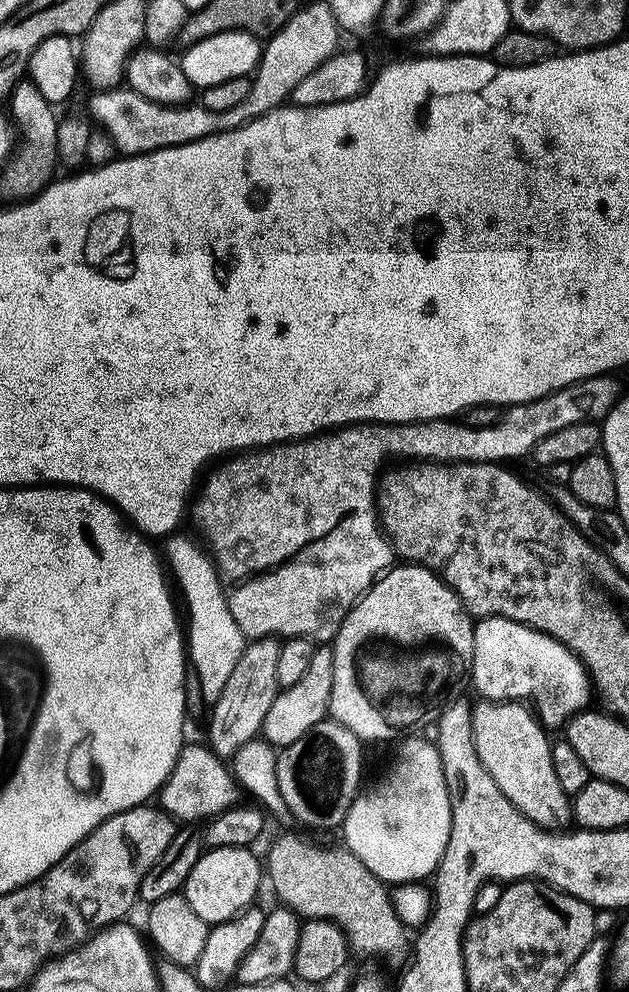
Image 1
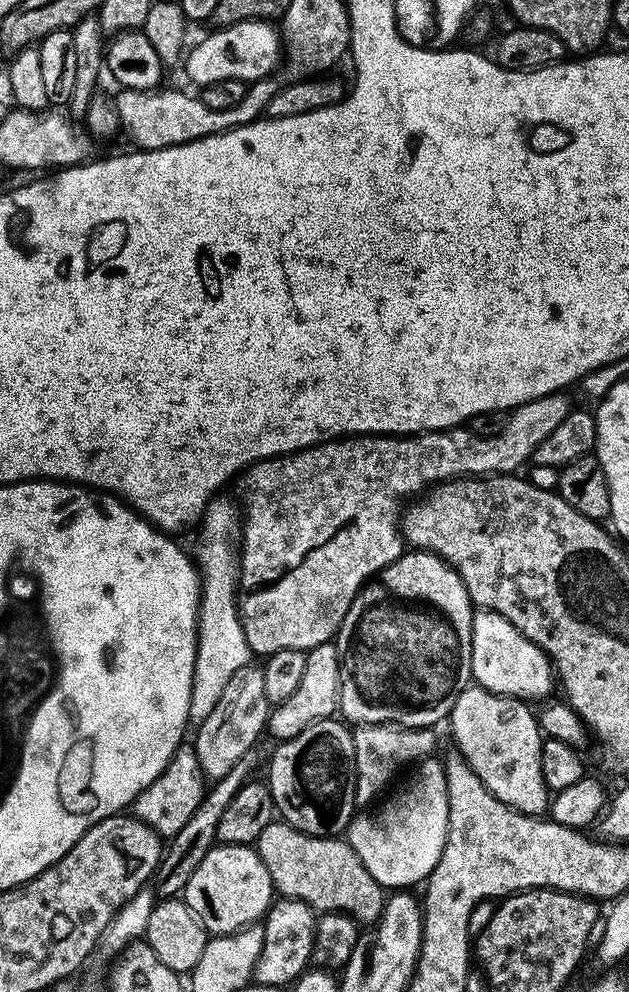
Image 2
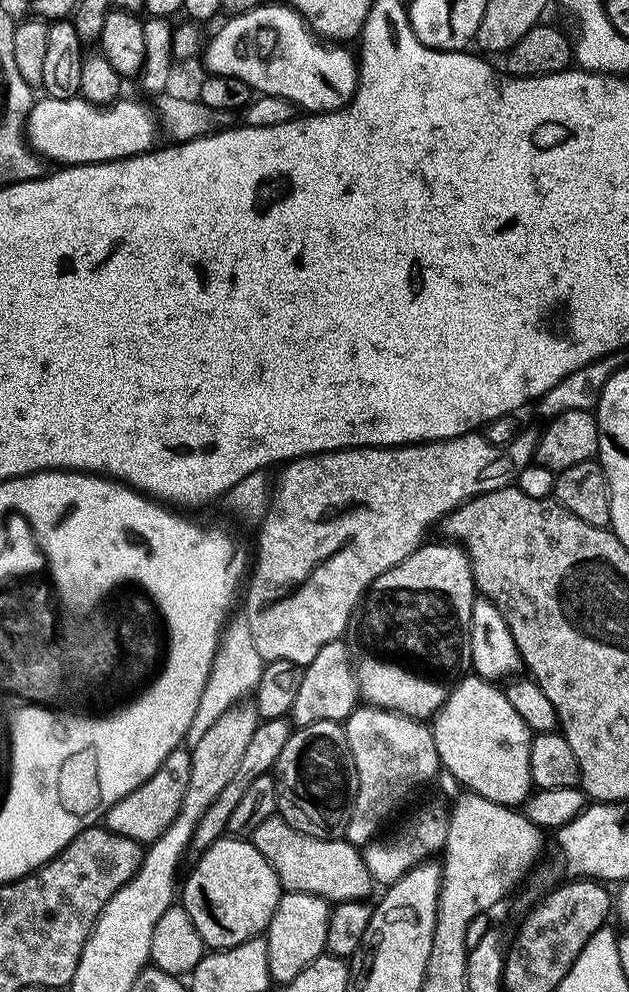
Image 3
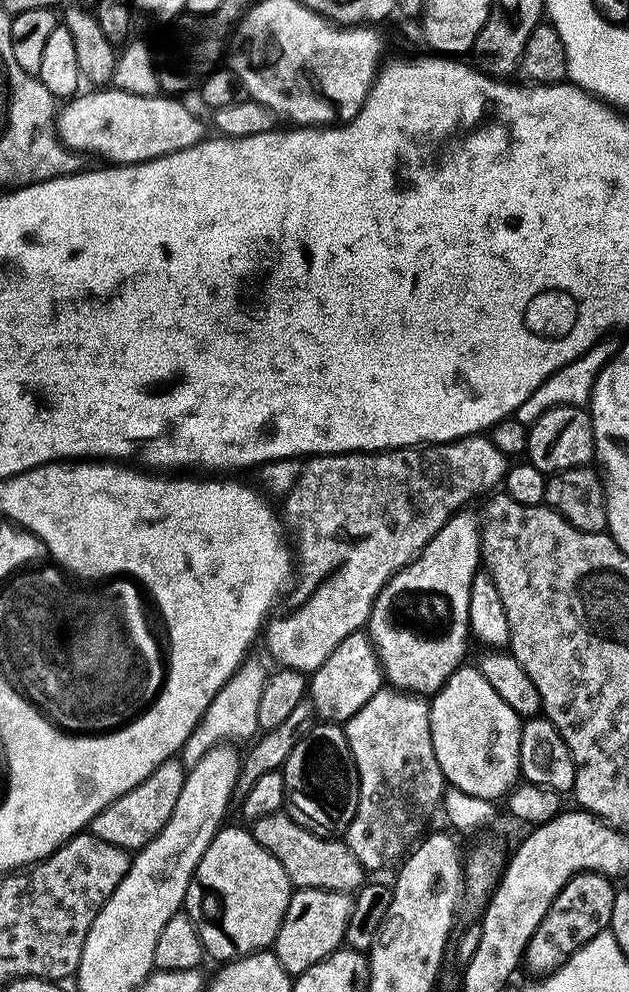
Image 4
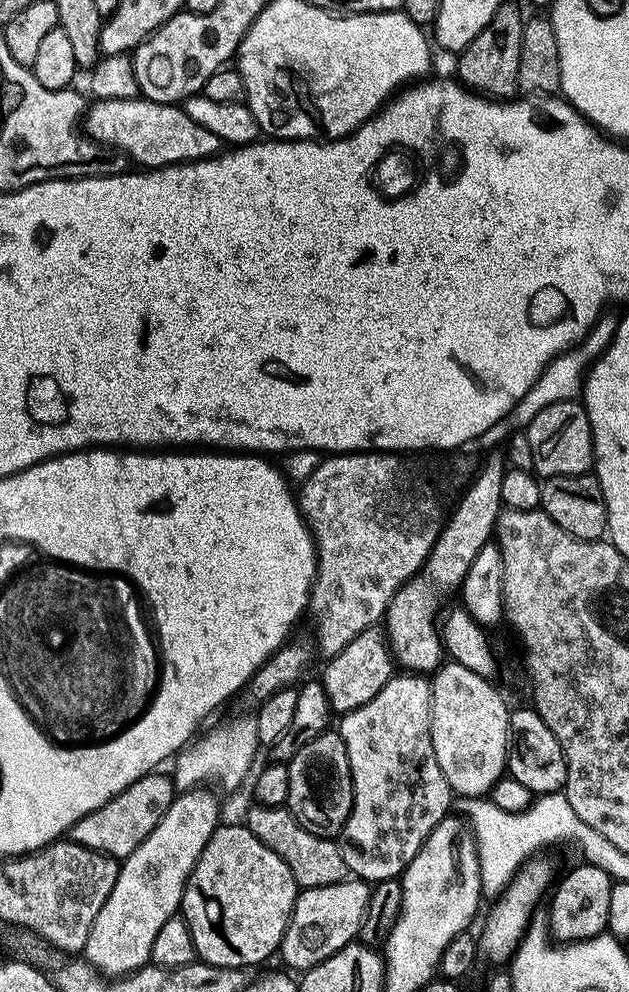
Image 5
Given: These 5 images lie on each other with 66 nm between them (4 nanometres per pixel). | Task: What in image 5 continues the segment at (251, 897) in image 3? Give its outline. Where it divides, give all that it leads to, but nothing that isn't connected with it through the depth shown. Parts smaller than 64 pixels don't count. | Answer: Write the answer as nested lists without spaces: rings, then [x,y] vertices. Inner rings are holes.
[[[247,826],[217,828],[214,838],[202,850],[196,869],[188,879],[182,915],[190,926],[197,957],[215,968],[253,970],[279,953],[292,911],[296,905],[298,885],[290,866],[267,848]]]

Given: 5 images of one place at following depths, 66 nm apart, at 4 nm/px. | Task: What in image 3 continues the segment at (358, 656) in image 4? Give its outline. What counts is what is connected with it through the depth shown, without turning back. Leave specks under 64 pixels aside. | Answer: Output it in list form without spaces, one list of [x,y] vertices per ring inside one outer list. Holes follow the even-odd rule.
[[[335,640],[304,668],[302,691],[298,693],[298,702],[294,702],[291,721],[296,728],[314,726],[318,722],[346,722],[352,716],[360,702],[359,681],[350,664],[350,652],[346,642]]]

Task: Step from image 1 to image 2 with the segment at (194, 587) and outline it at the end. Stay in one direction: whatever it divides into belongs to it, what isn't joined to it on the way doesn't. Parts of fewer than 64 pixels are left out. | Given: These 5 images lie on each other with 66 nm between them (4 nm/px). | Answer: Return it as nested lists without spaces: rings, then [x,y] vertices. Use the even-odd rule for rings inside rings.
[[[221,494],[208,505],[204,514],[202,529],[204,533],[196,544],[194,560],[202,576],[202,595],[200,597],[200,645],[196,655],[196,677],[190,702],[189,721],[199,726],[214,714],[214,706],[222,702],[226,686],[238,670],[249,667],[253,652],[246,642],[244,627],[240,621],[238,607],[238,556],[232,552],[228,536],[239,537],[242,532],[244,510],[239,499],[231,500],[228,494]]]

